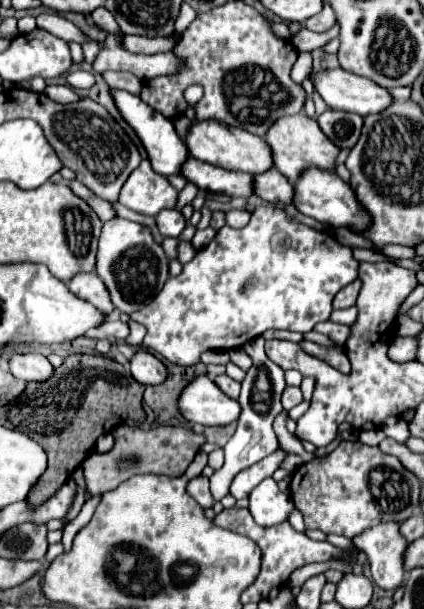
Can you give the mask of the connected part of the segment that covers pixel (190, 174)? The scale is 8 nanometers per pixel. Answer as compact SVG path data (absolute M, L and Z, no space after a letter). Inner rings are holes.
M188 158L180 170L180 176L204 192L220 194L220 196L244 196L250 198L254 194L252 176L244 172L230 172L218 166L200 162L196 158Z

